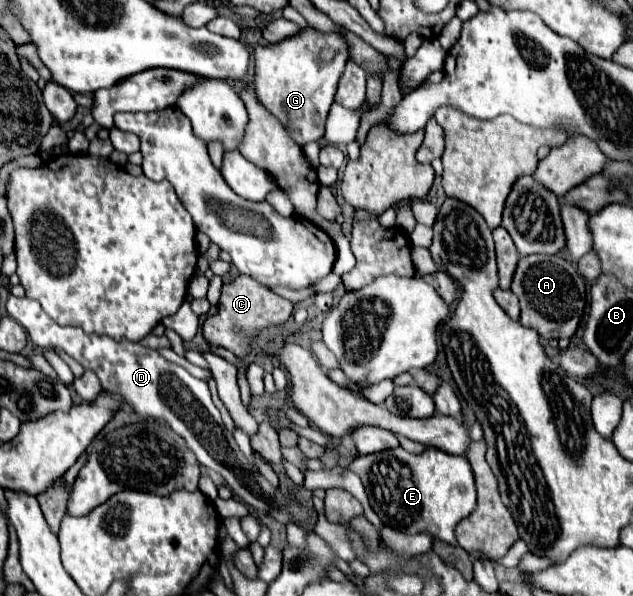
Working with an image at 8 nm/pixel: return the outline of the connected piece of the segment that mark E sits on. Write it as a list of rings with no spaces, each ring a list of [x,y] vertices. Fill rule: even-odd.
[[[401,447],[361,455],[351,463],[369,495],[371,507],[381,521],[401,533],[431,533],[445,543],[455,545],[455,525],[467,517],[477,505],[475,479],[467,457],[451,455],[435,447],[427,447],[419,455],[411,455]]]

